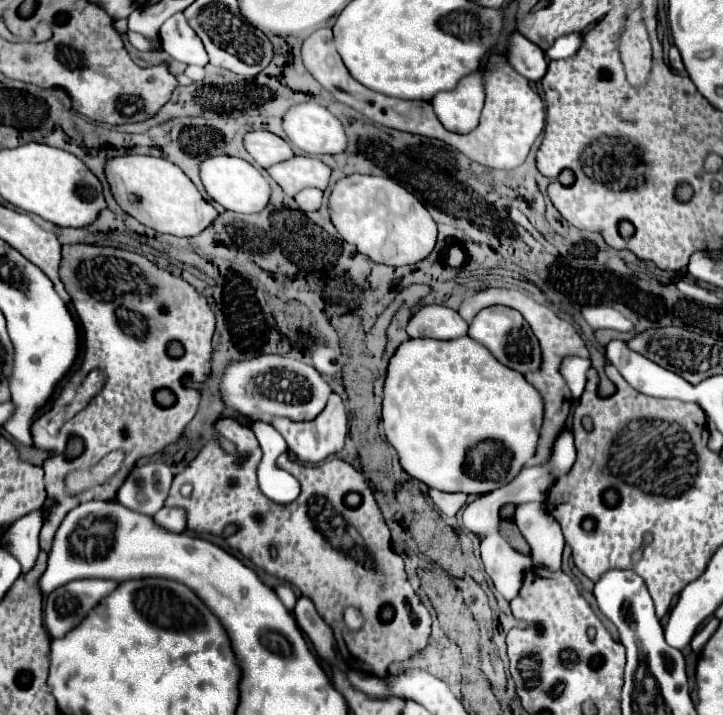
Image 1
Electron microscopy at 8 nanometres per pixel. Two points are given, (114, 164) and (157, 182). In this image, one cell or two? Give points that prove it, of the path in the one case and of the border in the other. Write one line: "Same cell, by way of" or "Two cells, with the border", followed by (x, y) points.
Same cell, by way of (136, 175)

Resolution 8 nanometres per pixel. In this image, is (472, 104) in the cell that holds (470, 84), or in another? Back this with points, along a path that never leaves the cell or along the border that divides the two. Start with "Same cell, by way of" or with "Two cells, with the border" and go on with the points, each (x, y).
Same cell, by way of (471, 94)

